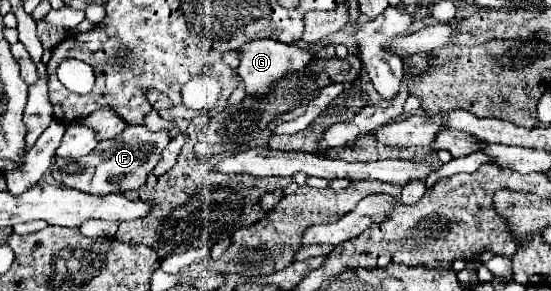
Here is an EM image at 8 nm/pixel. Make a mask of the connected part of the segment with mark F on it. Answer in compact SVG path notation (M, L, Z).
M126 125L126 129L118 137L100 141L92 153L76 161L68 157L66 159L56 157L52 165L52 175L56 181L92 195L124 193L130 189L138 189L146 183L146 177L160 161L160 155L168 143L170 143L170 133L152 133L144 125Z

